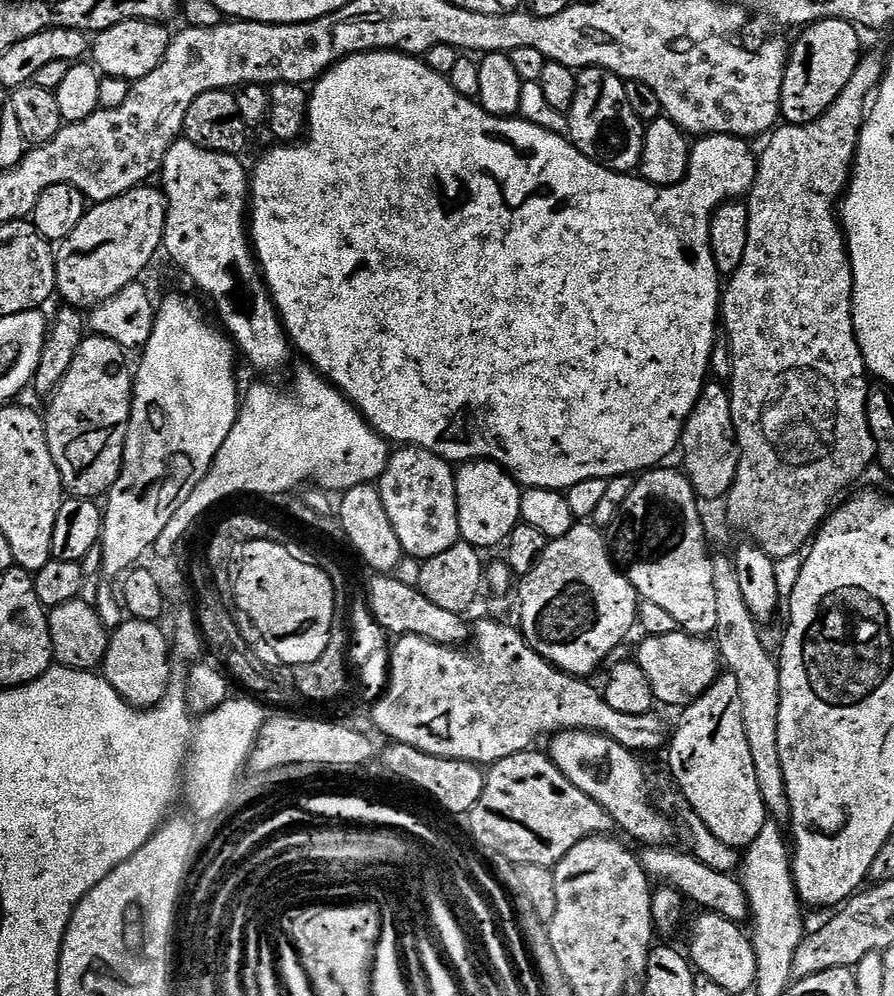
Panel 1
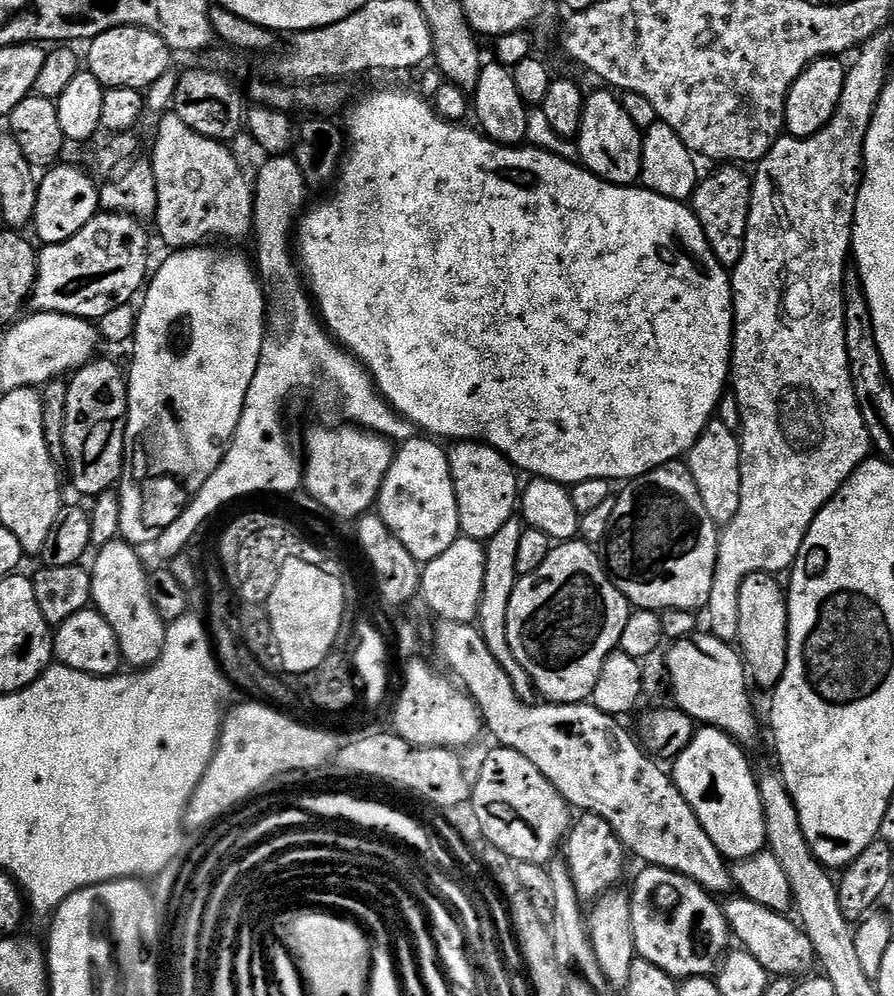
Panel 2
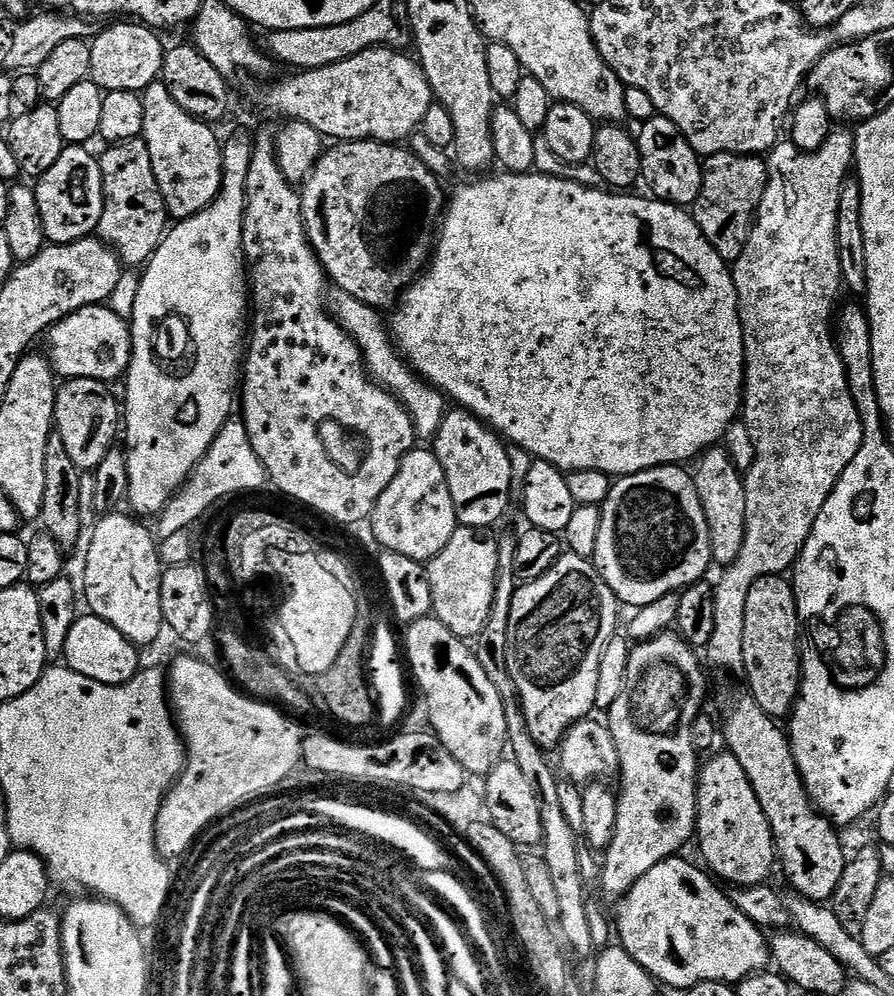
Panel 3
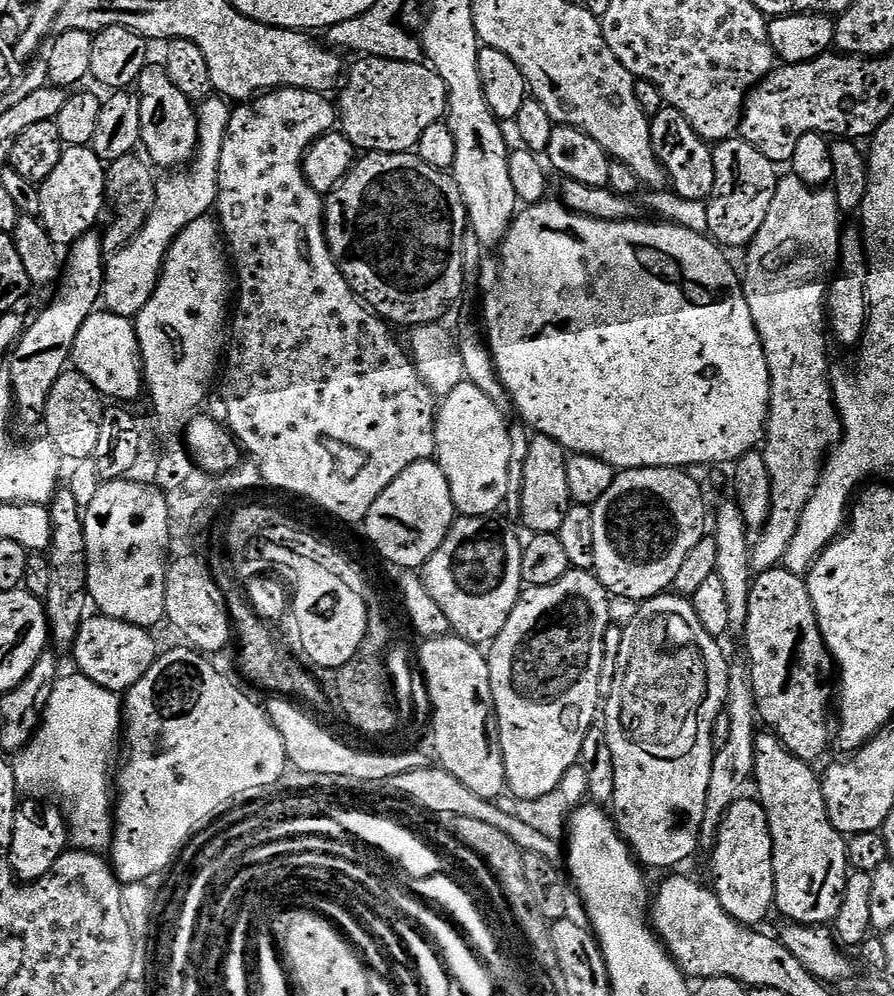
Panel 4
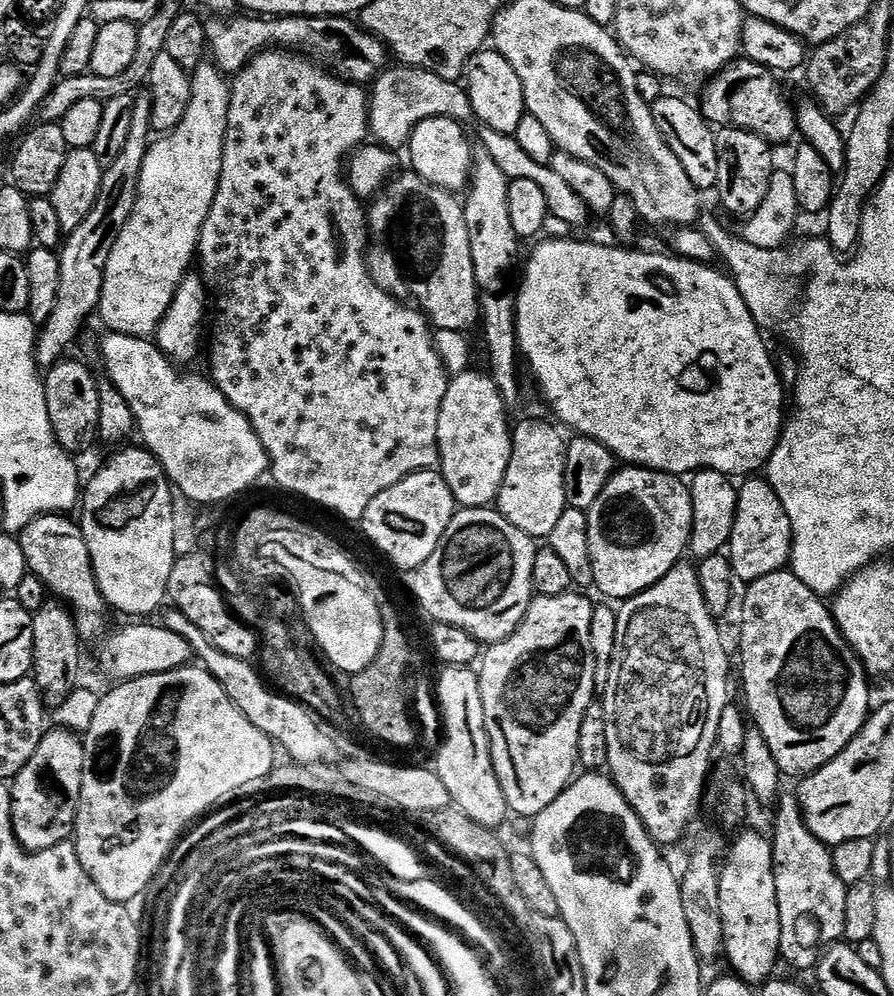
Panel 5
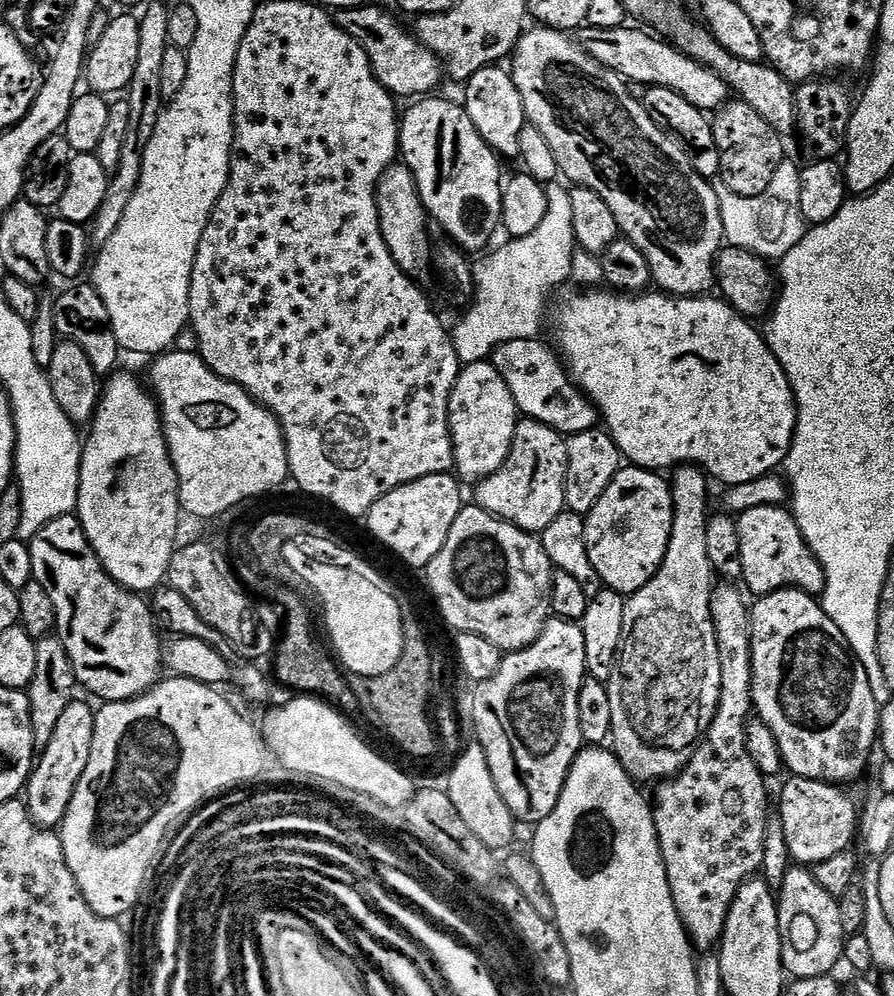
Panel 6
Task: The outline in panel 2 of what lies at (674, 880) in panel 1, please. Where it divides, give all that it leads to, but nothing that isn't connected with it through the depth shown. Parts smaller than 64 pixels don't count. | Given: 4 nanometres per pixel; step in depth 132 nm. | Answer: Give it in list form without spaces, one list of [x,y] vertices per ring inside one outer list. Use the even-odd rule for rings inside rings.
[[[741,894],[733,895],[731,898],[728,898],[728,899],[732,899],[732,898],[733,898],[733,900],[728,900],[726,902],[723,901],[722,907],[723,907],[725,920],[728,923],[729,928],[731,928],[731,935],[734,937],[735,943],[737,940],[737,942],[740,943],[737,945],[739,945],[739,947],[741,949],[743,949],[743,951],[749,952],[754,958],[758,958],[758,962],[762,962],[762,966],[773,977],[776,977],[776,976],[796,976],[796,975],[797,975],[796,977],[799,977],[801,974],[804,974],[804,973],[799,974],[799,972],[804,972],[807,970],[808,967],[811,966],[811,964],[815,965],[817,963],[818,957],[816,955],[816,951],[814,950],[814,946],[810,942],[810,938],[804,932],[803,927],[801,927],[801,925],[799,923],[797,923],[797,921],[795,919],[792,919],[793,921],[787,920],[786,917],[779,916],[780,912],[777,911],[777,909],[767,908],[766,906],[759,905],[758,902],[751,901],[750,898],[743,896]]]

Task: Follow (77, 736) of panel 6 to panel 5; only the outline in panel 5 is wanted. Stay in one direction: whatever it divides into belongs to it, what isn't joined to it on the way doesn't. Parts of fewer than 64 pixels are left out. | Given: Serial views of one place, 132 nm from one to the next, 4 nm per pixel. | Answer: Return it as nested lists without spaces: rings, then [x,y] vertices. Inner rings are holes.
[[[63,726],[45,731],[34,758],[11,781],[14,834],[27,852],[50,850],[50,846],[73,839],[86,779],[86,744],[76,736]]]

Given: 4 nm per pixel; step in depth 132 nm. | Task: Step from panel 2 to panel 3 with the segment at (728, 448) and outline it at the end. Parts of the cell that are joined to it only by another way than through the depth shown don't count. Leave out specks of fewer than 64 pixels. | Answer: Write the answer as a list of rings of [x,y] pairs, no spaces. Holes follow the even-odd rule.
[[[712,448],[703,453],[693,473],[703,510],[711,534],[713,563],[728,568],[736,561],[744,545],[746,496],[744,481],[731,455],[722,448]]]

